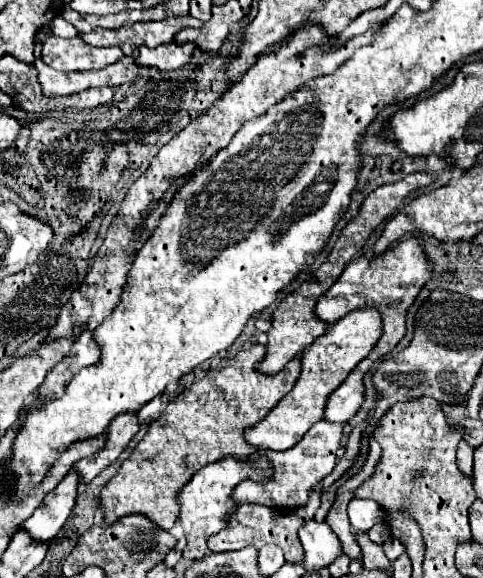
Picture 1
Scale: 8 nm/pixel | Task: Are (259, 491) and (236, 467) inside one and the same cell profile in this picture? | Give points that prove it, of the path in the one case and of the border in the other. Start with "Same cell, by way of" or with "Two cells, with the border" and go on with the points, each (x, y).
Two cells, with the border (233, 492), (234, 488), (244, 480), (263, 481), (264, 478), (269, 478), (271, 475)

